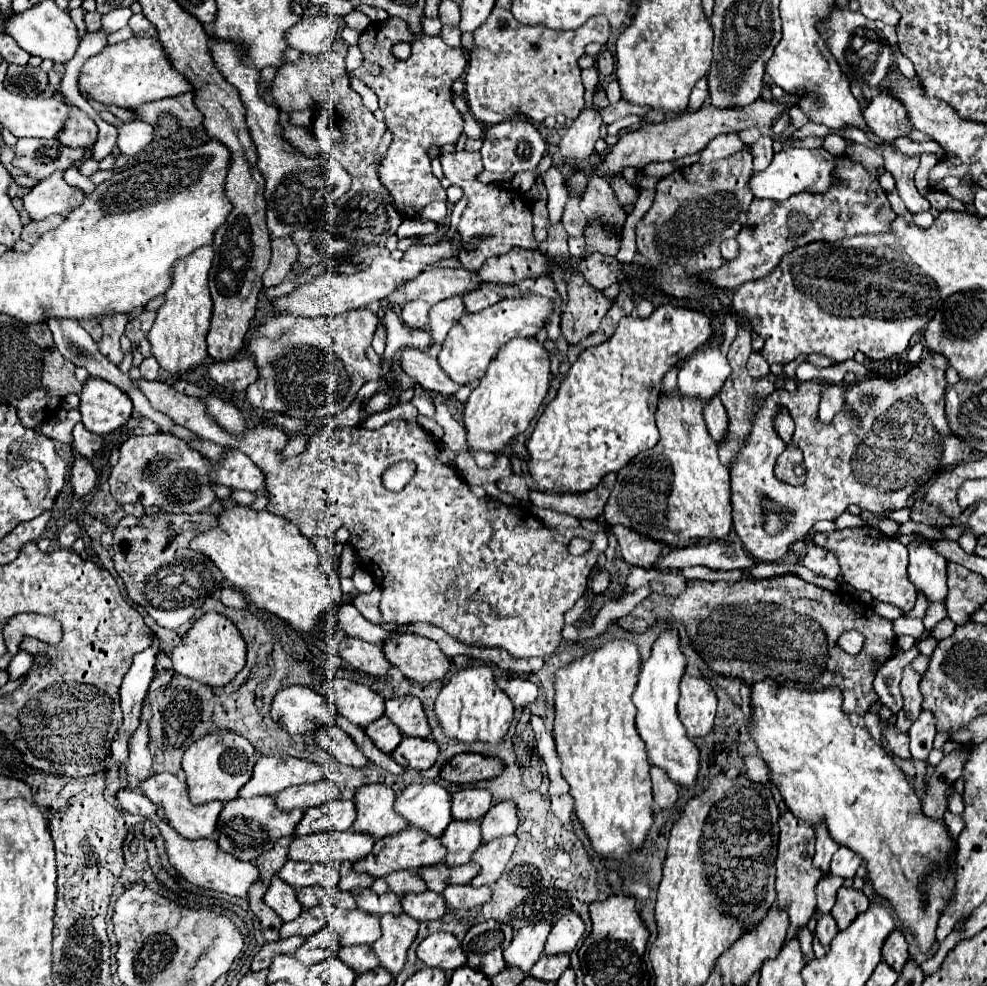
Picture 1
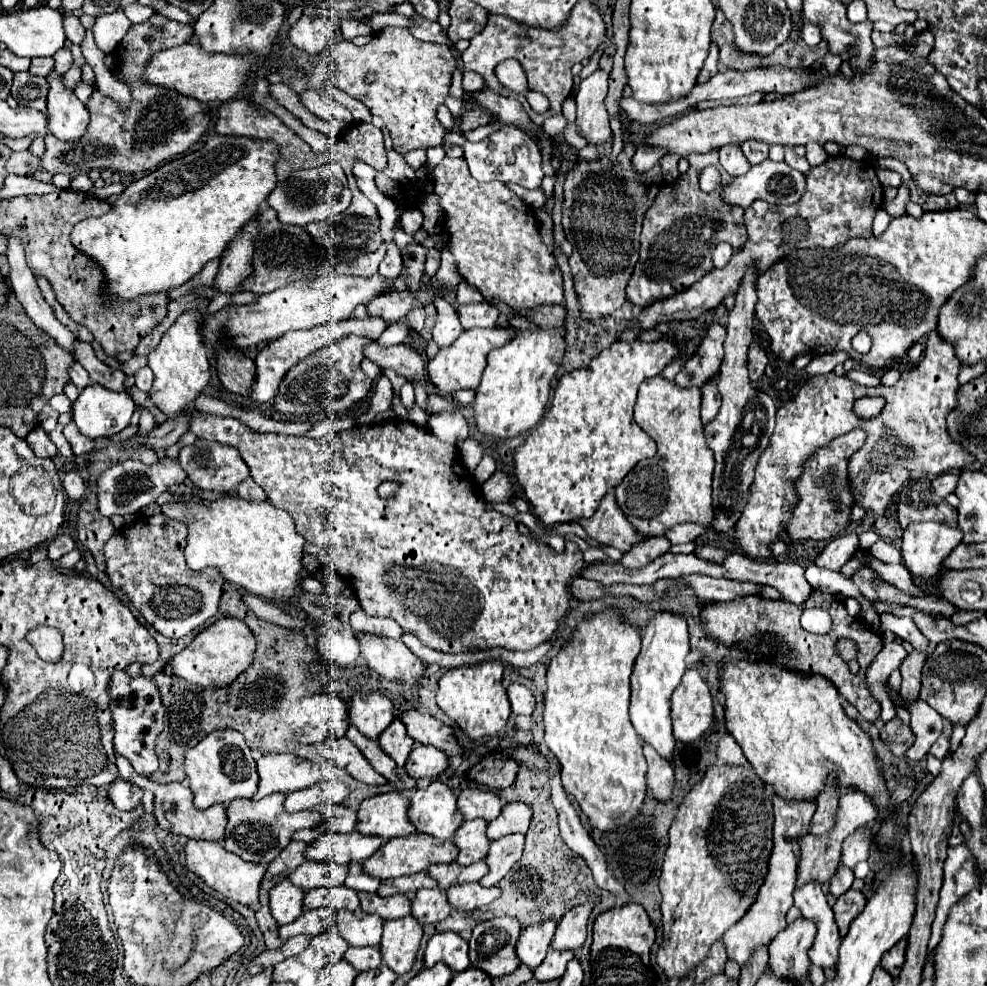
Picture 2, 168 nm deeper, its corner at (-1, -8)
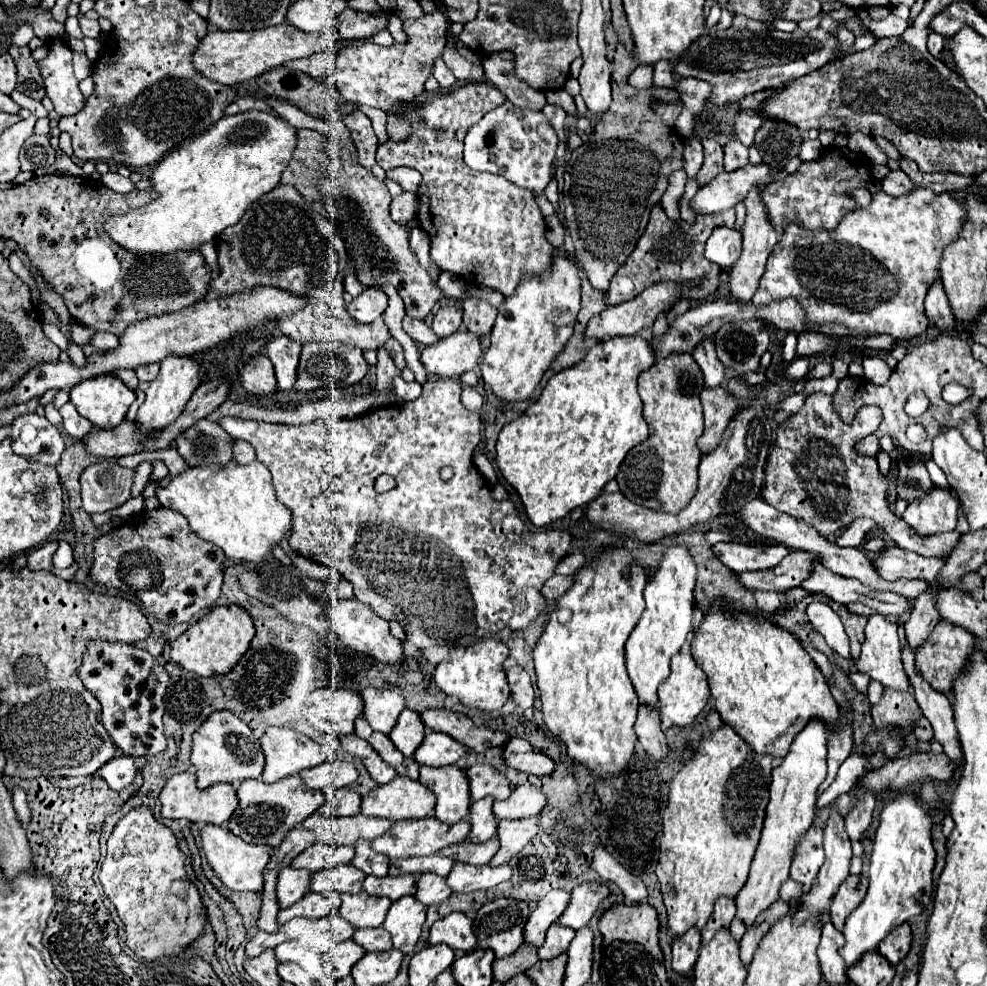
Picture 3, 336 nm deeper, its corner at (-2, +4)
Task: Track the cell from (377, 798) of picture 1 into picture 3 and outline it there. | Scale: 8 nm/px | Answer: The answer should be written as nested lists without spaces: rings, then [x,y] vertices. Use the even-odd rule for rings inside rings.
[[[397,776],[389,784],[377,786],[361,802],[361,812],[377,818],[417,820],[433,814],[435,794],[411,778]]]

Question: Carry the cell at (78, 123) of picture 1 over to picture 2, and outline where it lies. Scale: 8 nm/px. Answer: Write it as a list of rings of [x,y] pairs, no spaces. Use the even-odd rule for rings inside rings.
[[[60,74],[48,76],[48,126],[50,132],[62,142],[74,142],[82,138],[90,124],[86,106],[74,96],[72,90],[64,88]]]

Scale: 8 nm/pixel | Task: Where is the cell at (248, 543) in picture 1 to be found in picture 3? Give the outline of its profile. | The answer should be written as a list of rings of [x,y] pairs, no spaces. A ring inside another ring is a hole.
[[[231,460],[225,466],[219,464],[189,466],[185,472],[171,478],[167,486],[157,488],[155,496],[163,508],[181,512],[189,520],[191,528],[199,534],[199,538],[217,544],[225,552],[225,556],[231,558],[233,562],[255,562],[255,564],[263,562],[271,546],[281,542],[285,532],[291,528],[291,510],[275,498],[275,490],[271,486],[271,474],[259,460],[253,460],[251,464],[239,464]]]

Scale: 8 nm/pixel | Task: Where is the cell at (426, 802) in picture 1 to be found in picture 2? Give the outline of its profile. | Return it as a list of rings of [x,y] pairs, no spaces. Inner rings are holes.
[[[432,782],[424,790],[418,788],[410,798],[408,816],[418,832],[426,832],[438,840],[452,838],[454,830],[462,824],[462,814],[458,814],[456,808],[456,796],[442,782]]]

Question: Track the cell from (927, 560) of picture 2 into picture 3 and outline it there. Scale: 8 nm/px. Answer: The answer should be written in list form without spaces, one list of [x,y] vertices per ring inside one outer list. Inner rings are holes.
[[[933,486],[923,498],[909,502],[903,520],[923,536],[949,532],[957,526],[957,506],[959,500],[951,494],[951,488]]]

